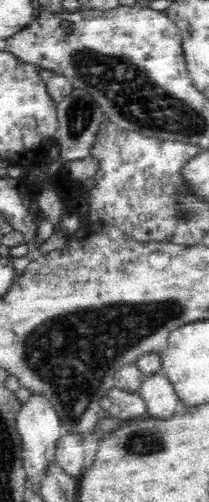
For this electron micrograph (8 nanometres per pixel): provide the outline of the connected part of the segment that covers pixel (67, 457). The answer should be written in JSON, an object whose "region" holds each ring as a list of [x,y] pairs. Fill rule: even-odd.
{"region":[[[67,431],[56,441],[54,458],[67,472],[79,477],[84,468],[83,433]]]}

